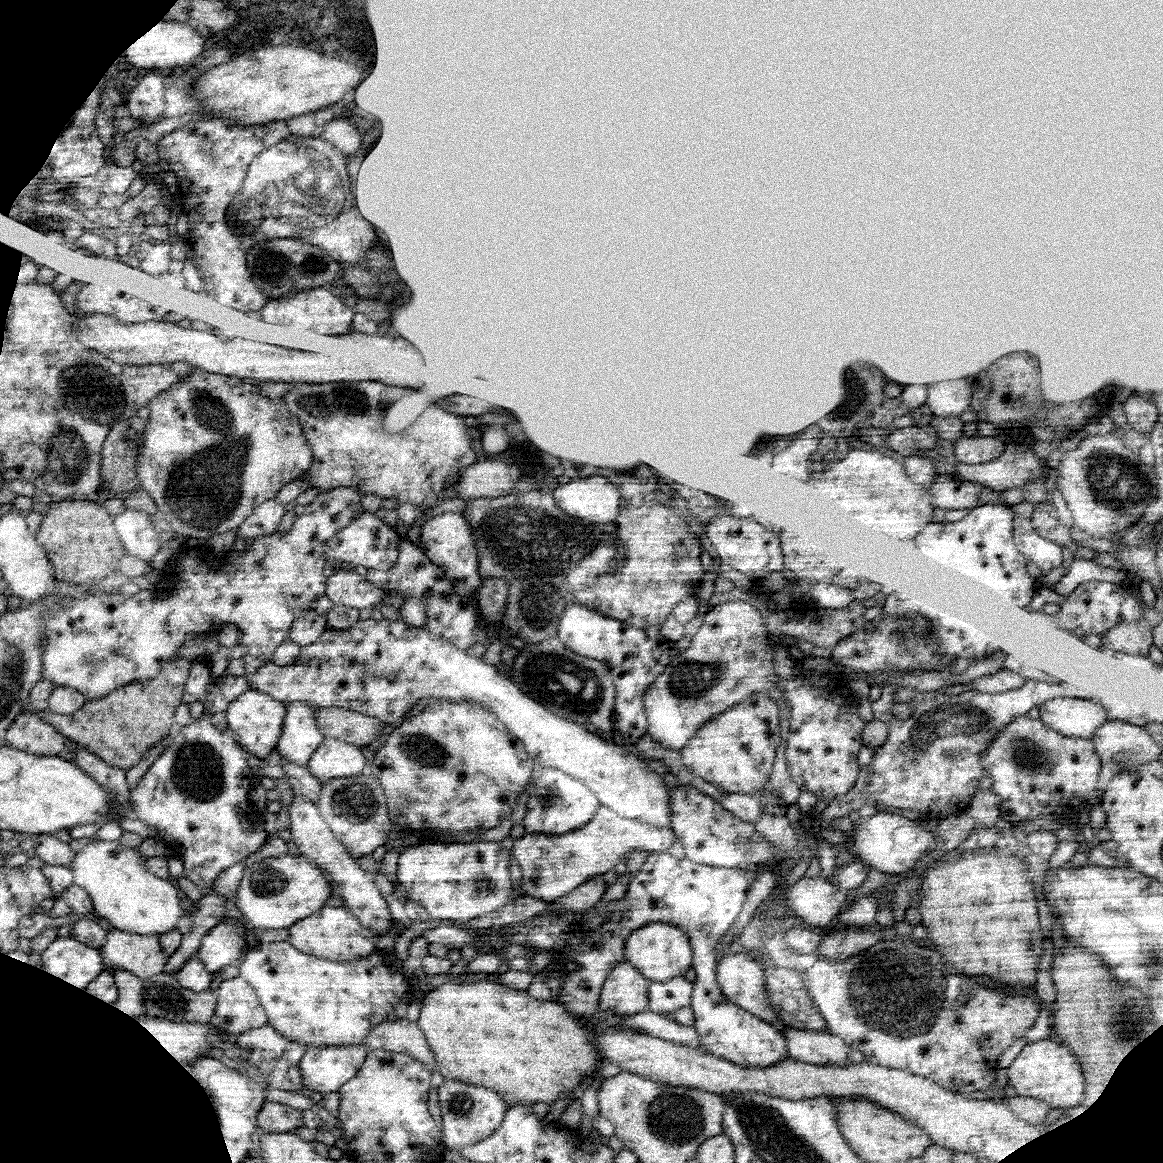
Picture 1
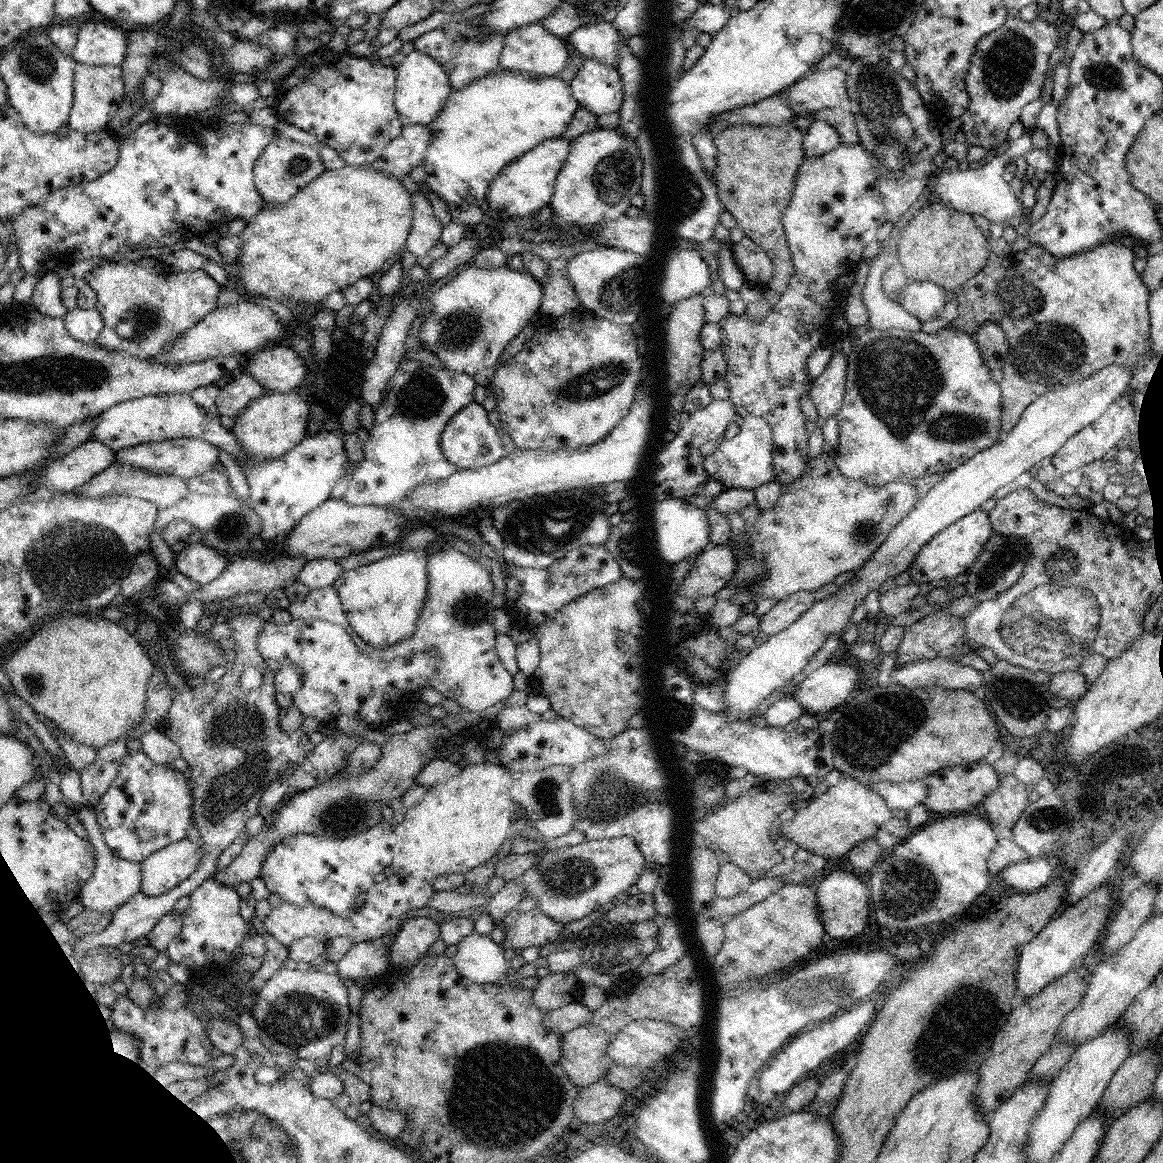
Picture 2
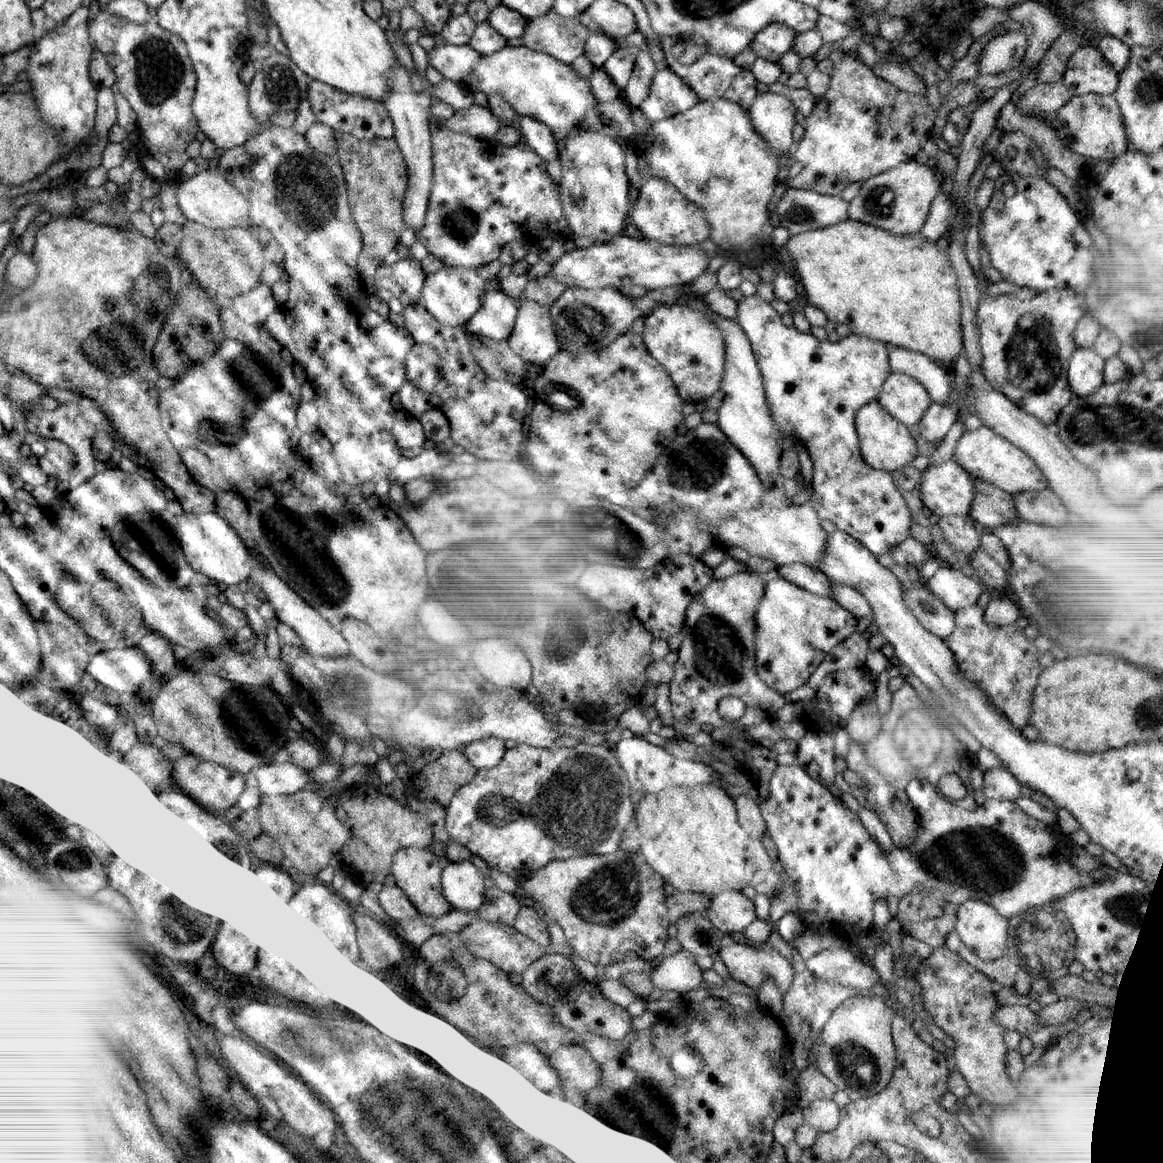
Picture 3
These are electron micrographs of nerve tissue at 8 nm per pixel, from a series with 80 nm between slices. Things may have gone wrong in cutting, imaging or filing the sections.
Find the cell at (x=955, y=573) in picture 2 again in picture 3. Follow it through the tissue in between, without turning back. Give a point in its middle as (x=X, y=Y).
(x=213, y=549)

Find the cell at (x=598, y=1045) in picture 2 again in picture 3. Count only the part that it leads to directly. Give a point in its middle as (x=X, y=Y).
(x=580, y=1071)

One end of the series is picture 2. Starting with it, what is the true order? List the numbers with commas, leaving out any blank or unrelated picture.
2, 1, 3

